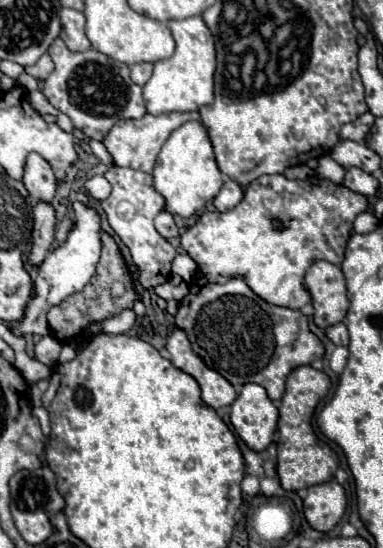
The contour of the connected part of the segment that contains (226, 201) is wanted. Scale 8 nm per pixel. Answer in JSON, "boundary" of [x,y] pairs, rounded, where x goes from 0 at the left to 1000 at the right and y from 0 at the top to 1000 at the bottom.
{"boundary":[[[593,328],[577,343],[577,350],[561,358],[556,372],[572,387],[593,387],[593,383],[614,380],[629,365],[634,365],[634,343],[614,328]]]}

